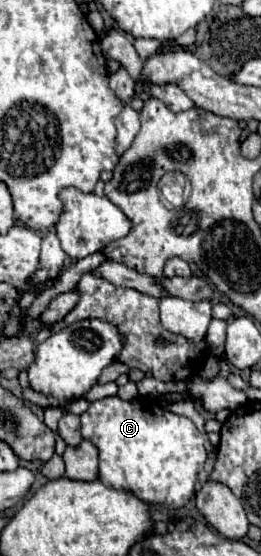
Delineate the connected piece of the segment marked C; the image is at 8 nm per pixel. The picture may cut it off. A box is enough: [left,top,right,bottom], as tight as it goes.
[81,396,207,506]

